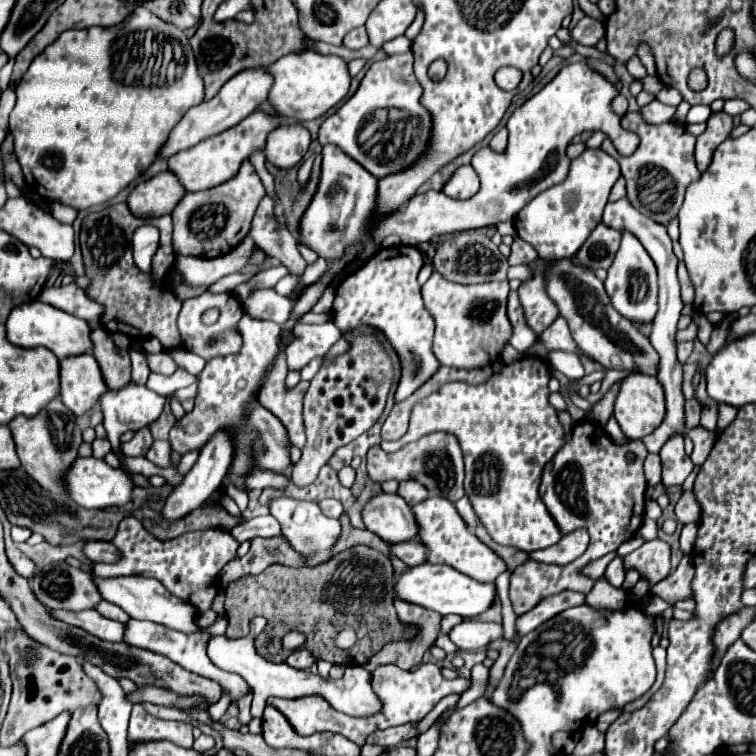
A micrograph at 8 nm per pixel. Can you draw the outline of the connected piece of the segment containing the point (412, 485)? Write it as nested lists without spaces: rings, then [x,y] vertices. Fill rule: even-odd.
[[[401,481],[399,483],[399,491],[397,491],[409,505],[417,505],[421,501],[425,501],[429,497],[429,491],[425,489],[425,485],[417,483],[417,481]]]

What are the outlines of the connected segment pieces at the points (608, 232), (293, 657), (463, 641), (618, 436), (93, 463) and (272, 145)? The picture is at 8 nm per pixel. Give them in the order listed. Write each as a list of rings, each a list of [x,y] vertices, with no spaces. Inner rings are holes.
[[[599,223],[589,239],[581,245],[581,249],[577,251],[577,259],[579,263],[583,263],[589,269],[609,269],[609,265],[613,263],[613,257],[619,249],[619,239],[621,233],[617,229],[605,227],[603,223]]]
[[[297,649],[287,657],[287,665],[295,667],[295,669],[311,669],[313,663],[315,663],[315,657],[307,649]]]
[[[467,619],[455,625],[449,633],[451,641],[463,651],[479,651],[495,639],[503,637],[503,625],[499,623],[485,623],[477,619]]]
[[[611,415],[611,419],[607,421],[607,435],[609,435],[615,443],[625,443],[625,435],[623,435],[623,431],[619,429],[619,423],[617,423],[617,419],[613,419],[613,415]]]
[[[79,457],[69,475],[65,475],[69,487],[69,497],[85,509],[107,509],[107,507],[125,507],[133,499],[133,489],[137,487],[133,477],[121,467],[109,467],[103,459],[97,457]]]
[[[285,123],[269,133],[265,145],[265,157],[275,167],[295,167],[311,145],[311,133],[301,123]]]

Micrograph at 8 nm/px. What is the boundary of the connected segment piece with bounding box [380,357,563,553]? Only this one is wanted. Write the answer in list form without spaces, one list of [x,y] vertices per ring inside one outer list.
[[[523,357],[515,365],[505,367],[499,375],[493,375],[483,385],[447,383],[437,393],[431,393],[427,399],[419,401],[413,407],[409,431],[397,441],[382,441],[381,449],[391,453],[435,431],[453,433],[459,439],[465,457],[465,495],[471,499],[477,517],[481,519],[493,541],[517,547],[527,553],[551,547],[559,541],[559,527],[551,519],[551,513],[547,511],[539,495],[539,483],[543,465],[551,461],[551,457],[563,445],[563,427],[557,421],[557,411],[547,401],[549,377],[551,375],[547,361]]]

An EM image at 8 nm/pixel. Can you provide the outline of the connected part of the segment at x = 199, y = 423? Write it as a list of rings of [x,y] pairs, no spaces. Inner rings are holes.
[[[249,315],[241,317],[239,323],[243,347],[235,355],[227,357],[213,357],[207,361],[205,369],[197,375],[197,397],[195,409],[187,413],[169,433],[171,449],[185,455],[193,449],[205,447],[205,443],[221,431],[221,427],[229,427],[235,433],[235,447],[237,455],[233,459],[229,481],[239,491],[249,491],[245,487],[245,479],[253,469],[265,471],[283,471],[291,467],[289,457],[289,435],[283,423],[261,403],[257,403],[257,395],[253,395],[253,387],[257,387],[257,379],[265,375],[265,367],[269,367],[269,359],[275,359],[279,350],[281,327],[273,321],[253,319]]]

